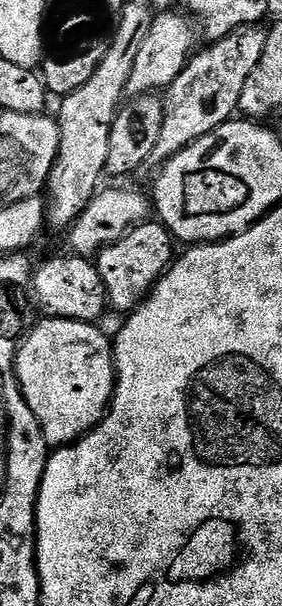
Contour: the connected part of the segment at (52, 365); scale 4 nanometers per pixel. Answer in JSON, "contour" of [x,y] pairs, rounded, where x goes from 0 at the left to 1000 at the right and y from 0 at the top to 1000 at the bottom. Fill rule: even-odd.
{"contour":[[[160,523],[149,528],[71,561],[60,627],[160,716],[163,731],[199,741],[291,724],[387,677],[408,630],[401,569],[390,554],[355,546],[355,538],[287,533],[277,526]]]}

